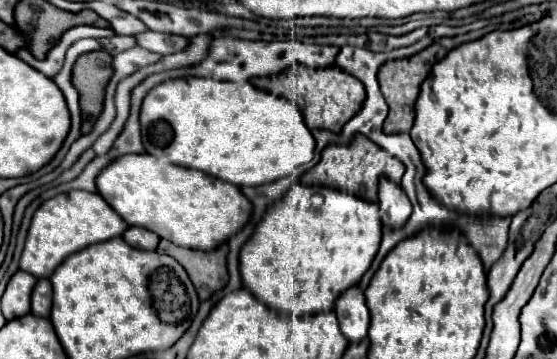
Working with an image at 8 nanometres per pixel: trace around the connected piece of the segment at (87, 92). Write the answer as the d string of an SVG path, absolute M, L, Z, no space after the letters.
M105 51L85 53L73 67L73 85L81 95L81 133L87 135L93 129L95 119L103 111L105 87L113 75L113 57Z

